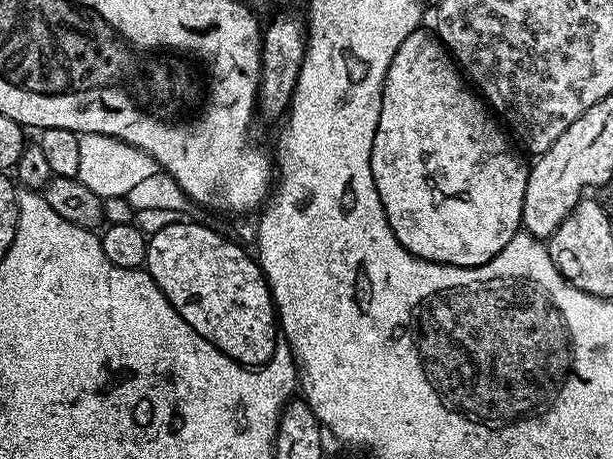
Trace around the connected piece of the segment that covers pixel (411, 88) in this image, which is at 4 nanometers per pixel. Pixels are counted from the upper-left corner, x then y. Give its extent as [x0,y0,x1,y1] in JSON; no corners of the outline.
[370,27,530,267]

